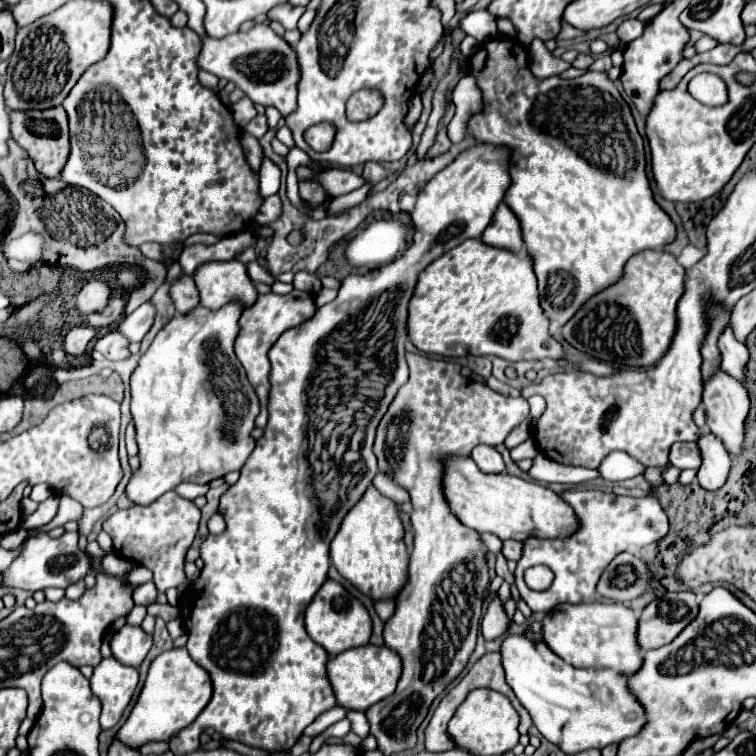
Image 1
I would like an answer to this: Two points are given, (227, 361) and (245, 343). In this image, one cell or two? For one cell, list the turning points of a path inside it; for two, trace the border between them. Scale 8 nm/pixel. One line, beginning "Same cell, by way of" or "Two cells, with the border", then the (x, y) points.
Two cells, with the border (243, 309), (238, 321), (239, 331), (234, 343), (234, 349), (235, 354), (240, 360), (243, 374), (248, 376), (255, 390)

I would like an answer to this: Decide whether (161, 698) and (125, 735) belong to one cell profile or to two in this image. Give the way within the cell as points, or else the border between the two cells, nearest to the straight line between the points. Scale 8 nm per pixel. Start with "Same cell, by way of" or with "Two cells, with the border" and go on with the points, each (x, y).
Same cell, by way of (143, 715)

